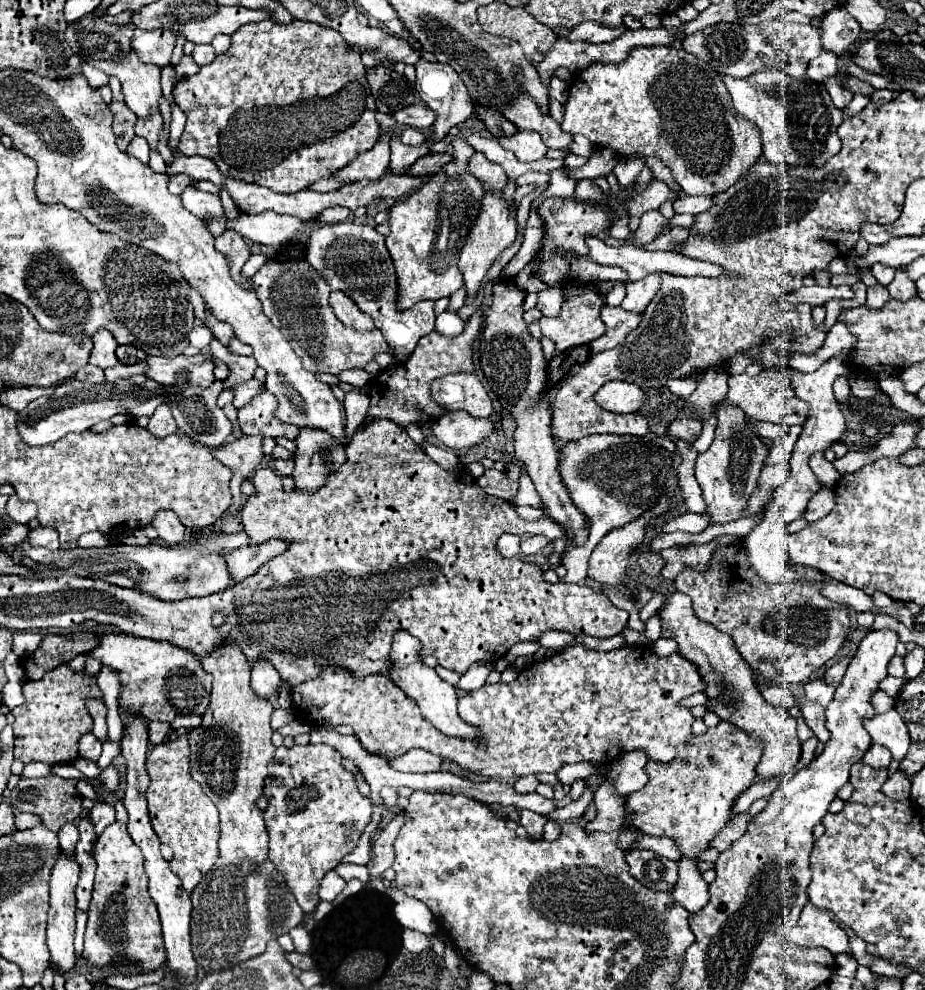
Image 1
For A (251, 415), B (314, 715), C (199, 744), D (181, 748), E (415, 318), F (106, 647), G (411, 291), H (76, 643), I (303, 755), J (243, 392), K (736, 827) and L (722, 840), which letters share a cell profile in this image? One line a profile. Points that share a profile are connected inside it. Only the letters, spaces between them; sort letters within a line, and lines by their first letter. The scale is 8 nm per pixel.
A
B
C
D
E
F
G
H
I
J
K L

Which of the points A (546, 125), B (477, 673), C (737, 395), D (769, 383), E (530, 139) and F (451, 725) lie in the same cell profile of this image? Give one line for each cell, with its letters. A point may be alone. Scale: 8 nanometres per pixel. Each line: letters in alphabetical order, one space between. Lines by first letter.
A
B
C D
E
F

